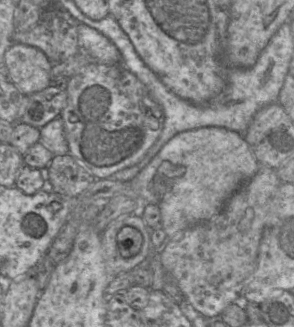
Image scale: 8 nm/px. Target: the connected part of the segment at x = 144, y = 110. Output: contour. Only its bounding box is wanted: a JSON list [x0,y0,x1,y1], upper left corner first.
[60,62,163,179]

